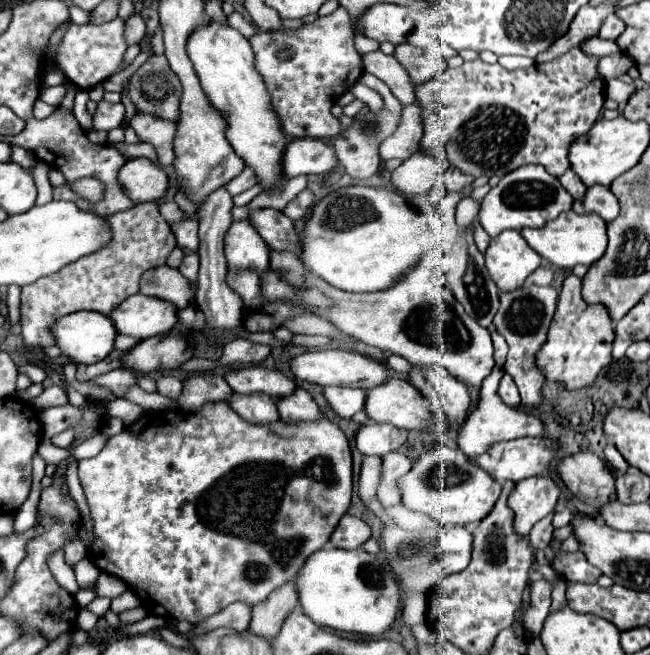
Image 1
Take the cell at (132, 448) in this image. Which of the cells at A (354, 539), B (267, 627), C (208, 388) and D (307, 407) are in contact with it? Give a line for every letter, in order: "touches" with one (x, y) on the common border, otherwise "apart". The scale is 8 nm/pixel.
A: touches (335, 527)
B: touches (272, 591)
C: touches (205, 403)
D: touches (304, 420)

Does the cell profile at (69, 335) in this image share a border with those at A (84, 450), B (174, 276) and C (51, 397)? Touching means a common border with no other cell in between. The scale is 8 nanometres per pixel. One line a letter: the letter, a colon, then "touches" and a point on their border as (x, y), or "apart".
A: apart
B: apart
C: apart

